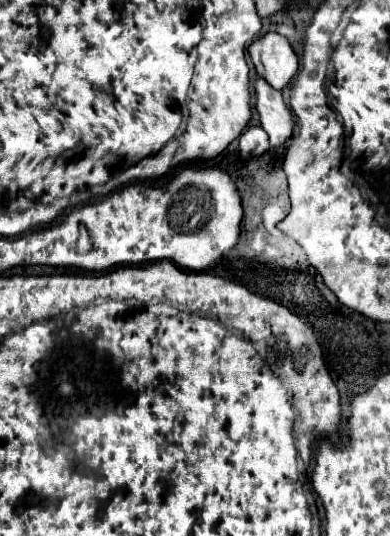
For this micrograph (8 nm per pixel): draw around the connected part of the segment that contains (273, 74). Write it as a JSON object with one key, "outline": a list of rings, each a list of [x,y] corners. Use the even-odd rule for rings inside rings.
{"outline":[[[274,31],[258,37],[248,47],[248,55],[258,75],[264,77],[274,89],[288,85],[298,71],[298,57],[294,55],[288,39]]]}

